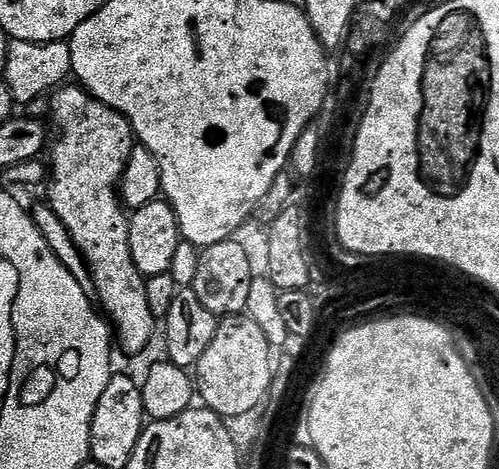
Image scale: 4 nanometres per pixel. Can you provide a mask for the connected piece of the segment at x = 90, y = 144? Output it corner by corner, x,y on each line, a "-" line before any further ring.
60,86
51,93
52,98
52,116
56,119
56,128
60,131
60,137
51,145
52,160
50,159
50,183
47,185
48,196
46,196
47,203
52,205
54,214
58,214
58,218
62,218
62,226
66,226
66,230
70,230
70,238
74,238
74,242
78,246
78,250
84,255
84,260
88,263
88,269
92,272
92,277
96,283
96,296
98,300
104,303
103,311
106,313
107,319
110,321
111,327
114,329
115,339
128,352
140,352
152,340
152,335
157,335
158,320
153,316
150,310
150,298
146,298
146,286
148,281
145,276
140,273
138,266
134,266
134,258
130,254
130,230
128,229
128,222
130,219
129,213
126,211
119,194
120,179
124,177
124,171
128,165
128,159
134,147
134,133
132,131
132,124
129,122
121,112
115,112
110,106
106,106
103,102
93,96
87,88
83,86
75,86
76,88
66,88
67,86

